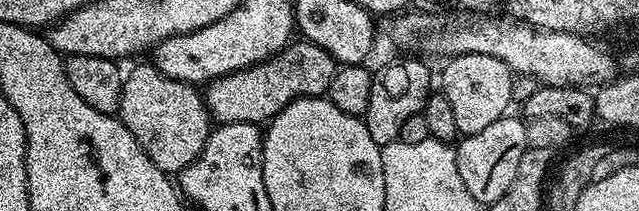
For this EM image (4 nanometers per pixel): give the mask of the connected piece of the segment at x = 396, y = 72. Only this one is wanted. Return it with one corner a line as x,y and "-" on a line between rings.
401,58
385,64
373,72
371,82
371,102
367,102
367,110
363,117
371,138
379,145
393,144
401,139
403,122
407,118
418,115
429,101
429,68
421,58

